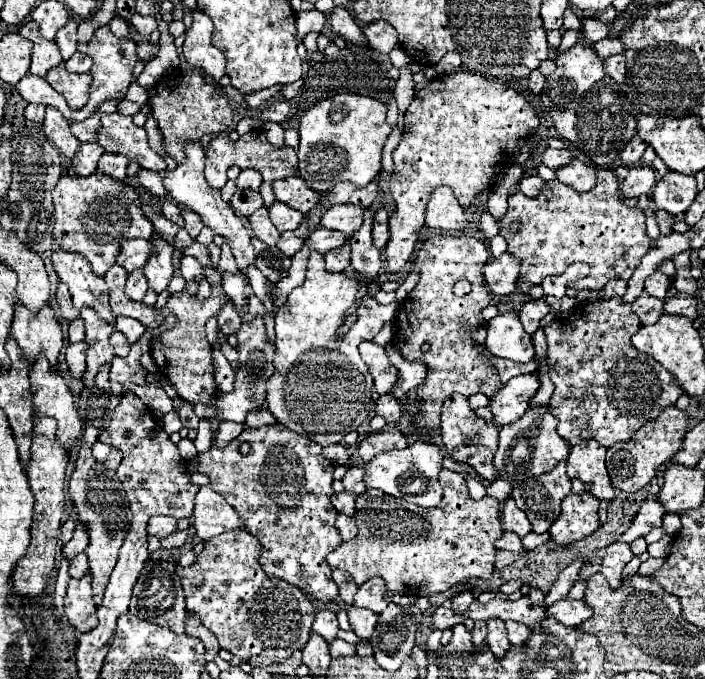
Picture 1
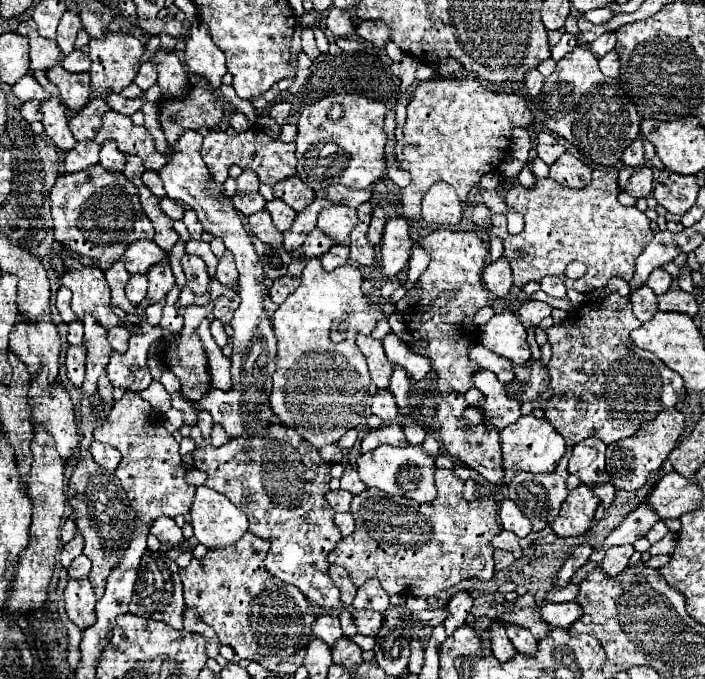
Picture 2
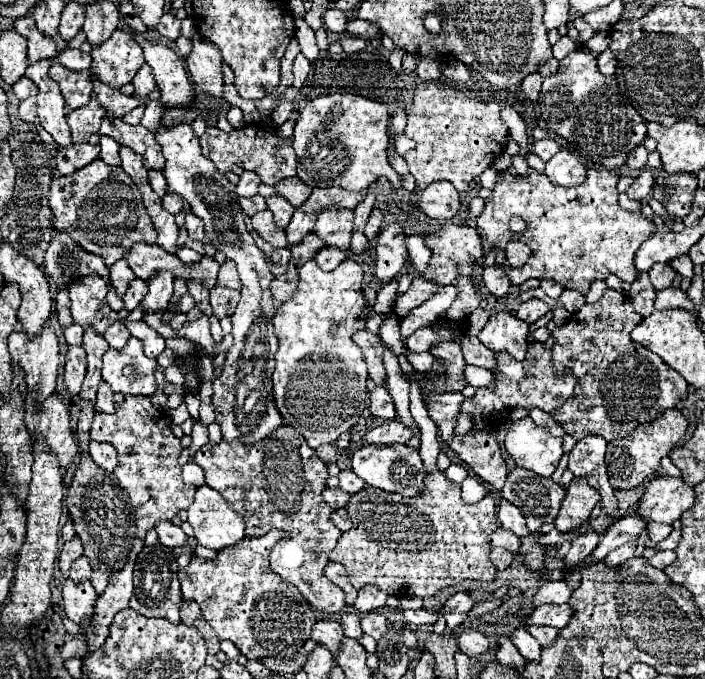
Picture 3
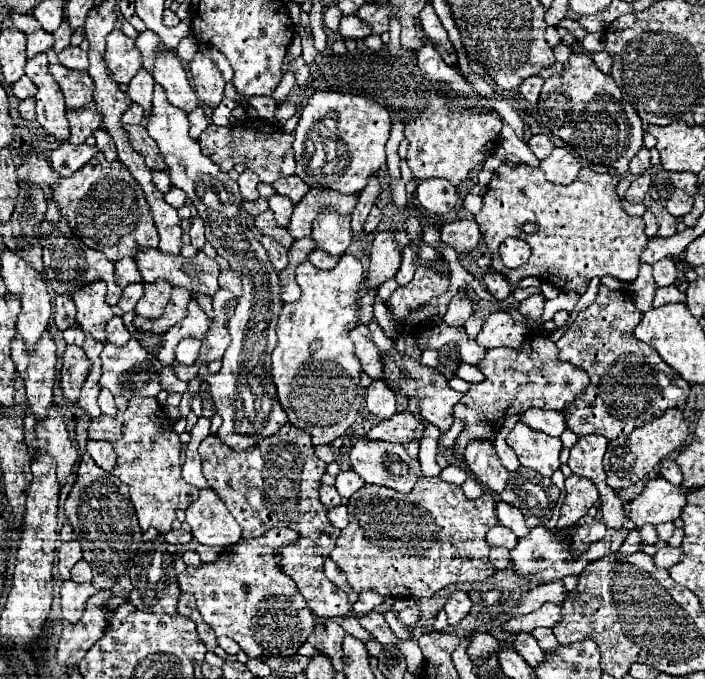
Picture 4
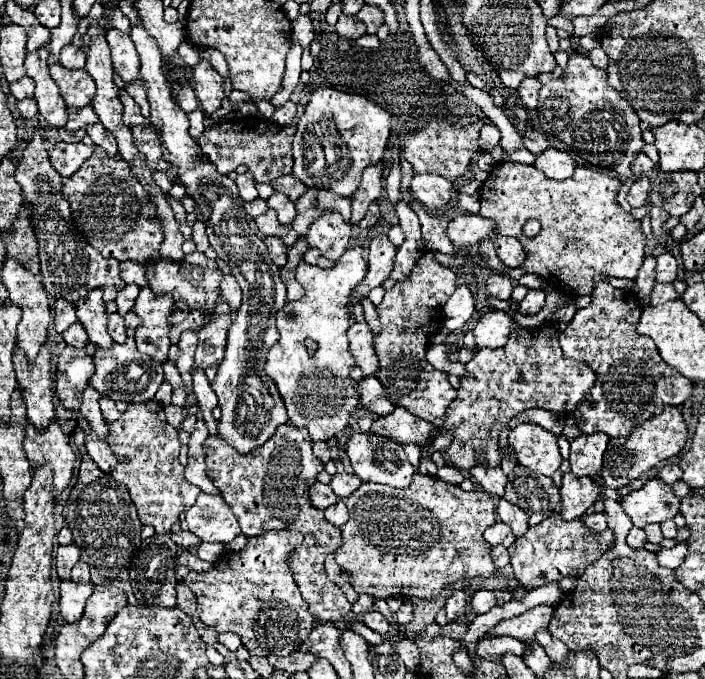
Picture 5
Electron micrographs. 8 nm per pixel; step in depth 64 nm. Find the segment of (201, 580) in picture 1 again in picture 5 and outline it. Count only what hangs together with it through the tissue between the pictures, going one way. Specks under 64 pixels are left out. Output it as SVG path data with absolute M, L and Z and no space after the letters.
M268 530L268 532L264 532L264 534L256 536L256 538L250 538L250 542L248 542L248 546L246 546L244 550L222 554L220 560L214 564L214 568L212 568L210 572L202 572L202 574L200 574L200 572L190 572L190 574L184 578L184 584L196 594L200 620L202 620L206 626L212 626L216 632L236 632L236 634L242 638L242 644L250 650L250 654L258 654L258 656L288 656L290 652L294 652L294 650L308 638L308 634L310 634L310 630L312 630L312 626L314 626L314 616L308 612L308 604L306 604L306 600L302 598L302 594L300 594L300 590L298 590L298 586L296 586L296 582L294 582L292 572L290 572L290 568L288 568L288 556L290 556L290 554L294 552L294 548L298 548L300 544L302 544L300 532L294 532L294 530Z

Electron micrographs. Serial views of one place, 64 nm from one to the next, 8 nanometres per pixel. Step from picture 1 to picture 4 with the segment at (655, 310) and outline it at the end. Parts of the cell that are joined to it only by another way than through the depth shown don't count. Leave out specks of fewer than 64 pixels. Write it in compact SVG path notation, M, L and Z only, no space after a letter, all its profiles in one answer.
M642 264L642 266L640 266L638 278L630 284L628 290L630 290L630 294L632 294L634 306L640 308L640 312L646 312L648 308L652 308L656 284L654 284L654 280L652 280L652 266L650 266L650 264Z

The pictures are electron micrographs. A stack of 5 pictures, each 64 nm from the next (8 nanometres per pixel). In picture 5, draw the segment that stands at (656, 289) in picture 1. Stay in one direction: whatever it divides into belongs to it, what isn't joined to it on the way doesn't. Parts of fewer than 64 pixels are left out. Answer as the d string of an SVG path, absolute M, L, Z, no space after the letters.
M664 252L656 260L658 260L656 282L674 282L676 280L676 270L678 270L678 262L676 262L674 254Z

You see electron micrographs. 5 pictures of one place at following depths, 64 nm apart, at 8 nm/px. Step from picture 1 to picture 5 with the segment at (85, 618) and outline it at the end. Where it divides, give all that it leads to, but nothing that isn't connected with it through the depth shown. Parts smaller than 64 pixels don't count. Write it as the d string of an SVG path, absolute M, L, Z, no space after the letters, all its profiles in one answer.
M72 580L60 582L60 614L66 622L80 620L84 604L92 594L92 584L76 584Z

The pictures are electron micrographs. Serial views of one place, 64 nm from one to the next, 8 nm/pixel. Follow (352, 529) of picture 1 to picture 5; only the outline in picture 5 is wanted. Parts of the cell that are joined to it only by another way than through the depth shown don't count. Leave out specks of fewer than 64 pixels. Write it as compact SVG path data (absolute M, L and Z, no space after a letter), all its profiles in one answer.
M338 500L336 504L328 506L328 508L324 510L324 516L330 520L330 524L334 524L334 526L338 526L338 528L344 526L346 520L348 520L348 508L346 508L344 500Z

